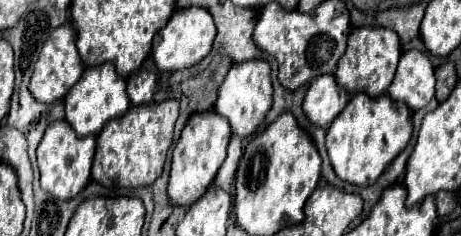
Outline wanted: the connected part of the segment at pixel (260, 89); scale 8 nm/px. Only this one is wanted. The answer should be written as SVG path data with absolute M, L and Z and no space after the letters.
M254 59L254 61L234 63L232 69L228 71L224 83L218 89L218 101L214 105L214 111L228 119L234 135L248 137L264 121L270 107L272 107L272 81L270 81L268 61Z

